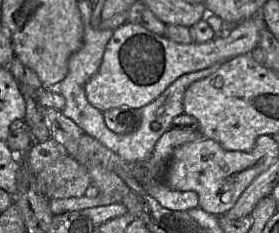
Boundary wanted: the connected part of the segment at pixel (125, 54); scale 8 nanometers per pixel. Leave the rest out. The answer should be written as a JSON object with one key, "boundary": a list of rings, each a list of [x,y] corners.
{"boundary":[[[253,18],[232,26],[225,36],[205,42],[177,43],[141,25],[126,22],[113,31],[98,72],[85,84],[89,103],[100,111],[116,107],[141,108],[154,101],[178,77],[199,71],[238,55],[250,54],[259,43],[260,34]]]}

